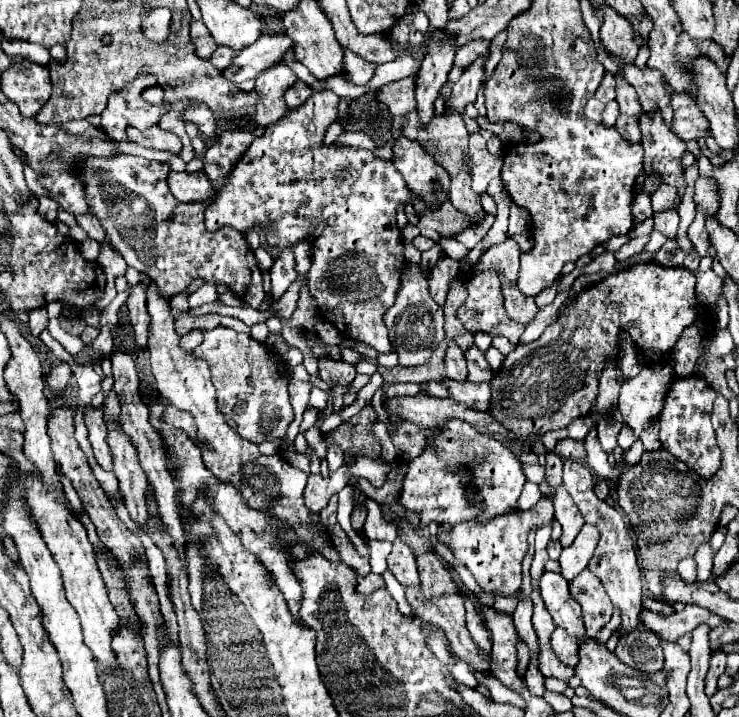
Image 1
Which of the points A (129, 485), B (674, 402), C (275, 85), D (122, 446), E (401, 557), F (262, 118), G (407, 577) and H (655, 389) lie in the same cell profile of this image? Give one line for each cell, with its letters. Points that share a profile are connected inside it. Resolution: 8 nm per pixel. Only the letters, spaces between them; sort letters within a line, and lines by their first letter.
A D
B
C F
E G
H

